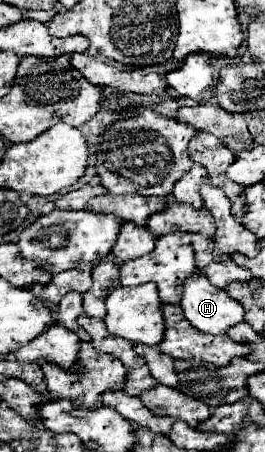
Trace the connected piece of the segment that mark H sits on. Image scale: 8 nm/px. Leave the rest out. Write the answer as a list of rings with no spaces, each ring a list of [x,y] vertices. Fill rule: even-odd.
[[[201,271],[183,281],[181,309],[195,329],[213,335],[223,335],[231,325],[243,321],[241,303],[231,299],[225,289],[211,285]]]

